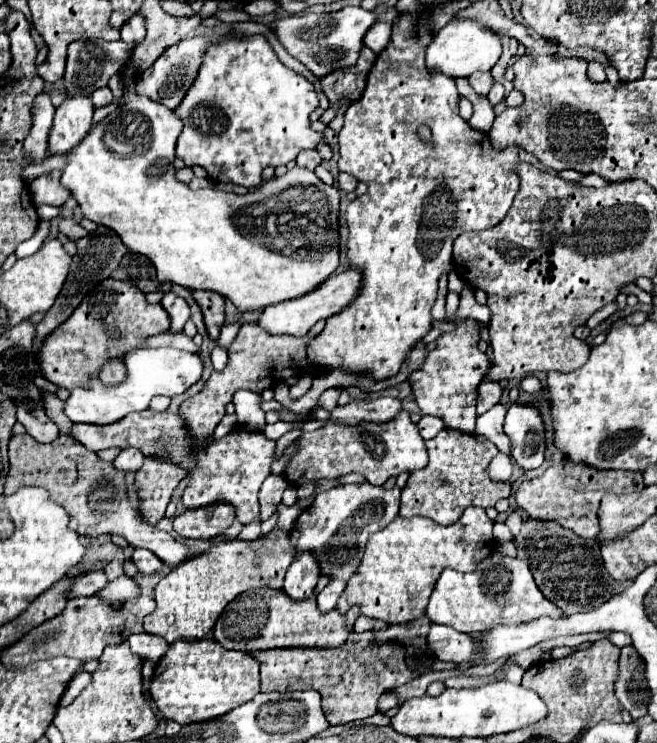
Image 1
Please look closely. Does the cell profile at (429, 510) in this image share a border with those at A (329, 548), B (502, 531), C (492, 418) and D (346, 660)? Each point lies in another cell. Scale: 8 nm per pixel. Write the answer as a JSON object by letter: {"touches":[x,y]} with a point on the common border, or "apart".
{"A":{"touches":[399,501]},"B":"apart","C":{"touches":[494,443]},"D":"apart"}

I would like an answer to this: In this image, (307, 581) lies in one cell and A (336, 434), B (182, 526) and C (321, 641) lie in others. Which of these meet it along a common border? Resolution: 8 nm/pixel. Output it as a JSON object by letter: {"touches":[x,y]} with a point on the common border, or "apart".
{"A":"apart","B":"apart","C":{"touches":[293,597]}}

